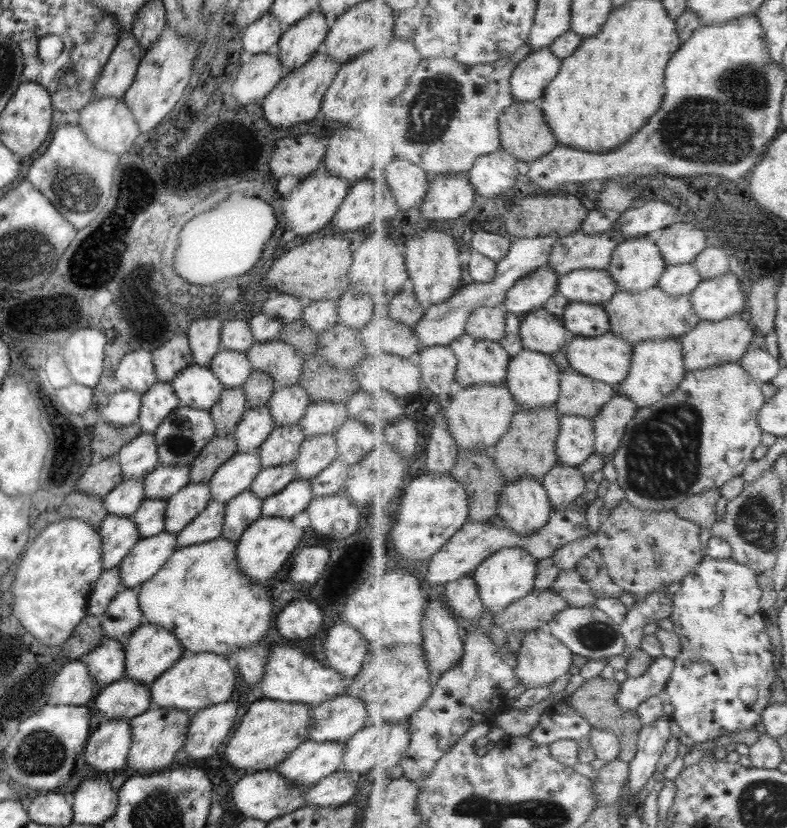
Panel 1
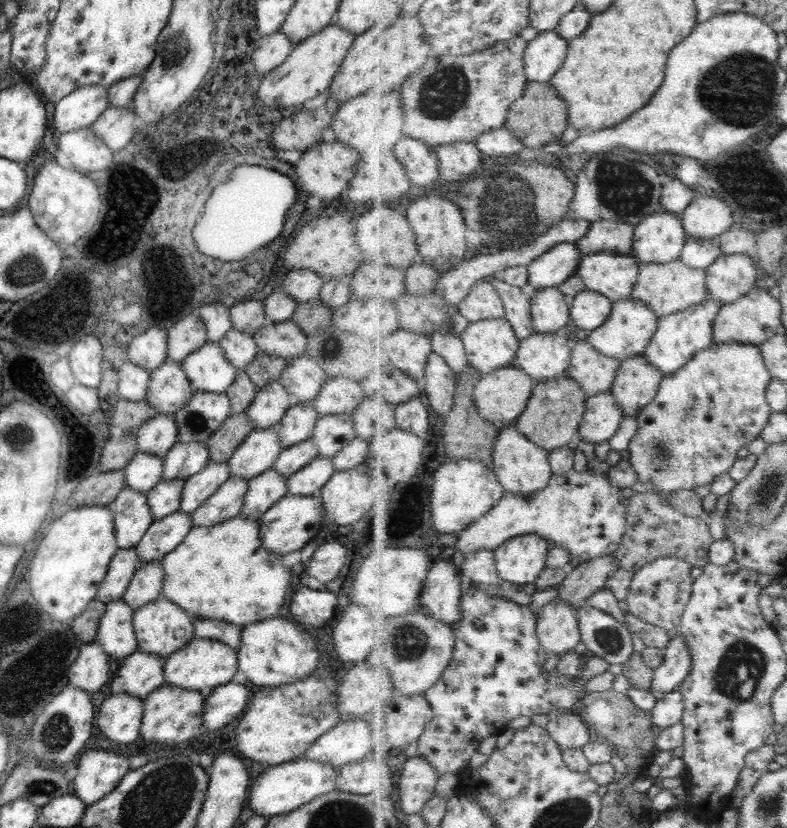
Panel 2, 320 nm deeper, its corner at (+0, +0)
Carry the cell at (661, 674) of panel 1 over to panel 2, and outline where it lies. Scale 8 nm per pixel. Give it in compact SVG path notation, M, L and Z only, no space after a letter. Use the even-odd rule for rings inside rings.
M681 633L670 640L665 652L663 664L654 669L651 692L667 694L677 691L692 669L693 659L687 641Z

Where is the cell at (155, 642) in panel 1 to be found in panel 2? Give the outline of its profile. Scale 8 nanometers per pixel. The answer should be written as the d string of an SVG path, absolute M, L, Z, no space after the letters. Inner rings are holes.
M162 597L132 611L132 627L139 651L164 658L194 638L194 628L186 612Z

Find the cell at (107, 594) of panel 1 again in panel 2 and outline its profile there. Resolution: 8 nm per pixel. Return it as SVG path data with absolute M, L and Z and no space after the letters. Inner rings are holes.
M134 547L117 549L94 598L103 604L121 600L139 565L140 560Z

